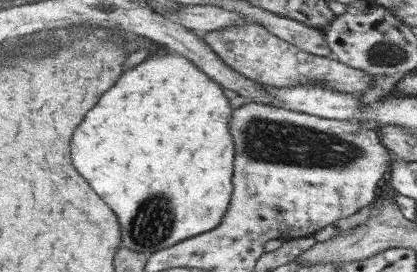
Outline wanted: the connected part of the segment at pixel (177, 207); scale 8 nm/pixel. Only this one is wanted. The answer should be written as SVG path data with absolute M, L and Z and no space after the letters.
M164 47L152 50L149 56L140 64L133 66L127 70L121 77L121 81L117 81L117 85L113 89L109 89L109 93L105 93L105 97L101 97L97 109L89 111L89 117L85 117L83 125L77 129L75 137L73 137L73 163L77 165L77 169L83 173L83 177L93 185L93 189L97 189L97 193L101 197L105 197L105 201L109 203L111 209L115 209L115 213L121 219L121 227L125 229L123 233L123 245L121 247L129 247L141 253L155 253L167 247L173 247L189 237L201 235L205 231L211 231L215 227L219 227L219 223L223 221L229 203L231 203L231 195L233 195L233 171L235 171L235 139L231 135L231 117L233 117L233 109L237 102L232 101L225 95L224 87L215 82L207 73L194 64L188 57L181 56Z

